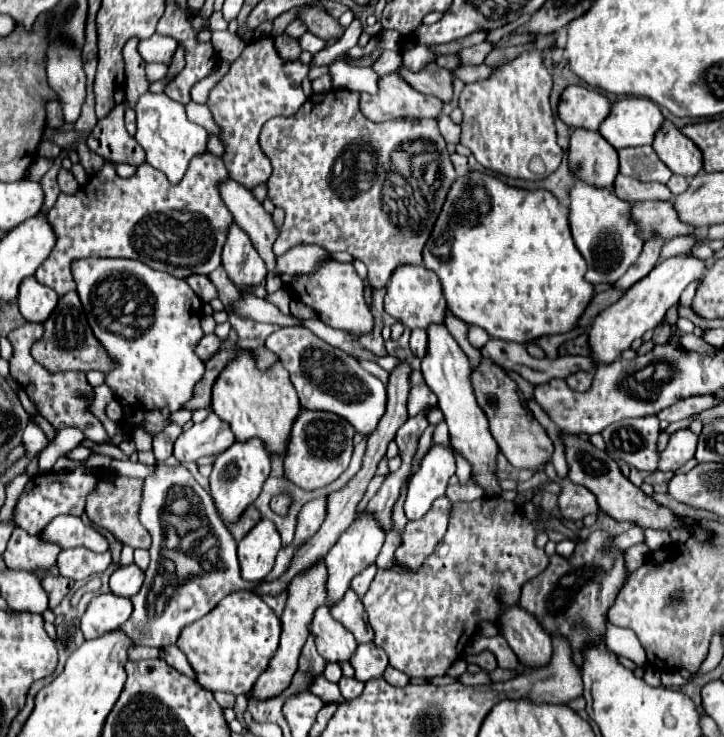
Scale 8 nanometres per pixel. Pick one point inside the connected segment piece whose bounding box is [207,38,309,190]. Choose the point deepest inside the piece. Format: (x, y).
(259, 85)

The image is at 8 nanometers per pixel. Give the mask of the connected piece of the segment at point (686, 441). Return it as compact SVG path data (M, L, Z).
M691 430L673 432L667 448L661 452L659 470L661 472L679 470L685 462L689 462L695 456L695 446L697 446L697 434L693 434Z

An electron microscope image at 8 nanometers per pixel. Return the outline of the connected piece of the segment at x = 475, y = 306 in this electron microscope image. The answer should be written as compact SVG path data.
M469 172L467 176L459 176L449 194L447 194L447 200L445 200L445 206L435 222L435 228L433 228L433 234L429 238L429 242L425 244L425 250L423 250L423 262L429 270L433 270L441 284L443 284L443 294L447 298L447 306L449 310L463 322L471 324L471 326L479 326L483 330L487 330L489 336L493 338L499 338L499 340L509 340L509 342L521 342L521 344L527 344L527 342L533 342L541 336L551 336L551 334L565 334L565 332L571 332L573 328L577 328L577 320L581 318L581 314L585 312L585 308L589 306L591 298L593 298L593 284L589 284L585 280L585 272L587 272L587 262L585 258L579 254L573 238L571 238L571 232L569 232L569 208L561 206L561 202L547 190L521 190L521 188L509 188L507 184L503 184L499 178L493 178L493 176L487 176L487 174L479 174L479 172Z

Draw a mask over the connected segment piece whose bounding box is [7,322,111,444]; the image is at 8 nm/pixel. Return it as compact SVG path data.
M27 322L25 326L9 332L9 342L13 346L13 358L11 358L11 376L23 386L23 390L29 394L29 398L37 404L39 412L43 418L47 418L55 430L67 428L67 426L75 426L79 428L91 442L95 444L109 444L109 434L105 432L103 424L87 412L87 406L91 402L87 402L87 398L79 398L79 392L83 394L93 394L93 388L89 386L87 378L83 372L49 372L45 370L41 364L35 362L35 358L31 356L31 346L43 336L43 326L41 324L33 324Z

